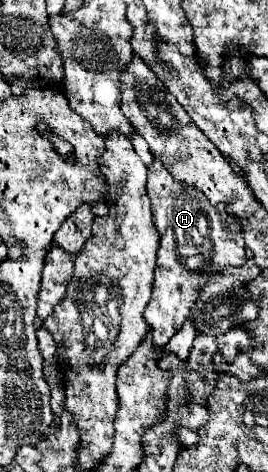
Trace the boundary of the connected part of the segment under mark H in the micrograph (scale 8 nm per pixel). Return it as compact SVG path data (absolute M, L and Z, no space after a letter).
M157 157L149 165L149 195L163 195L153 203L153 221L161 235L161 247L157 251L153 295L143 319L153 335L153 345L165 347L187 321L201 283L213 271L243 265L247 257L241 223L235 215L229 215L223 203L211 205L193 185L173 179L165 163Z

